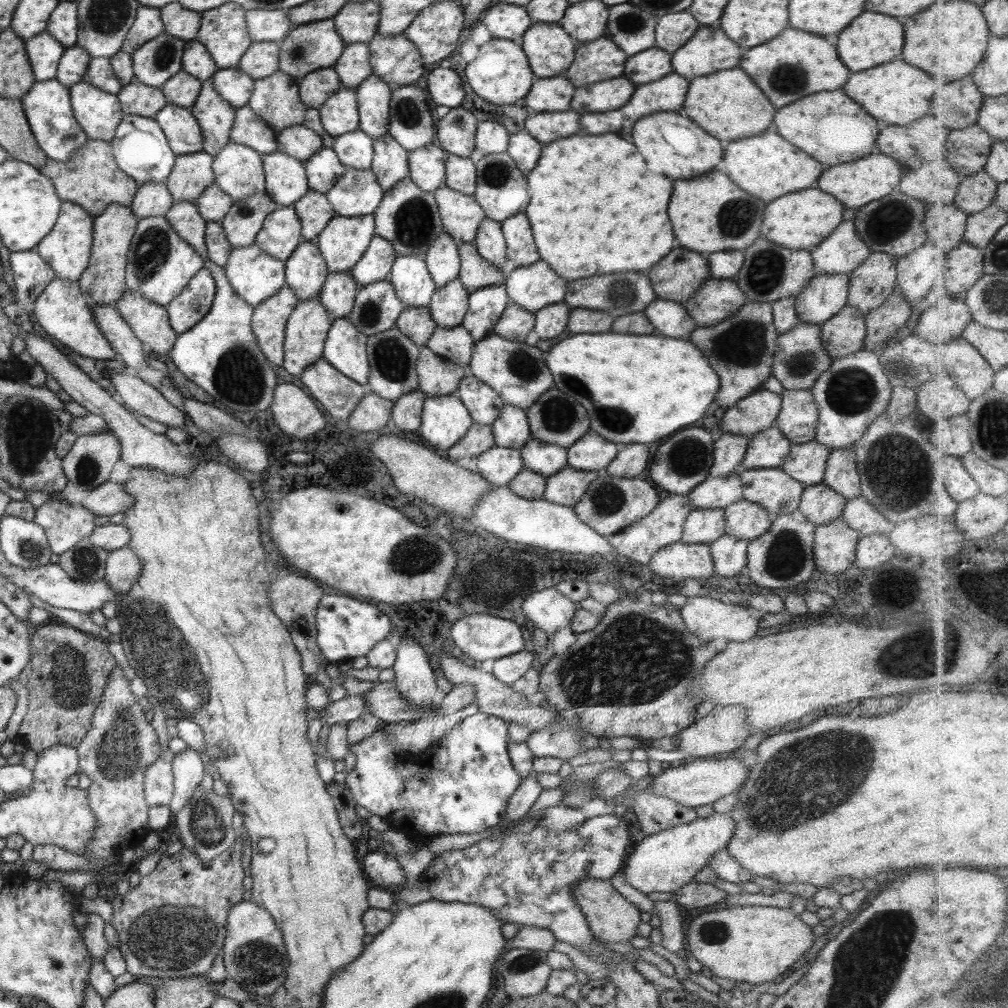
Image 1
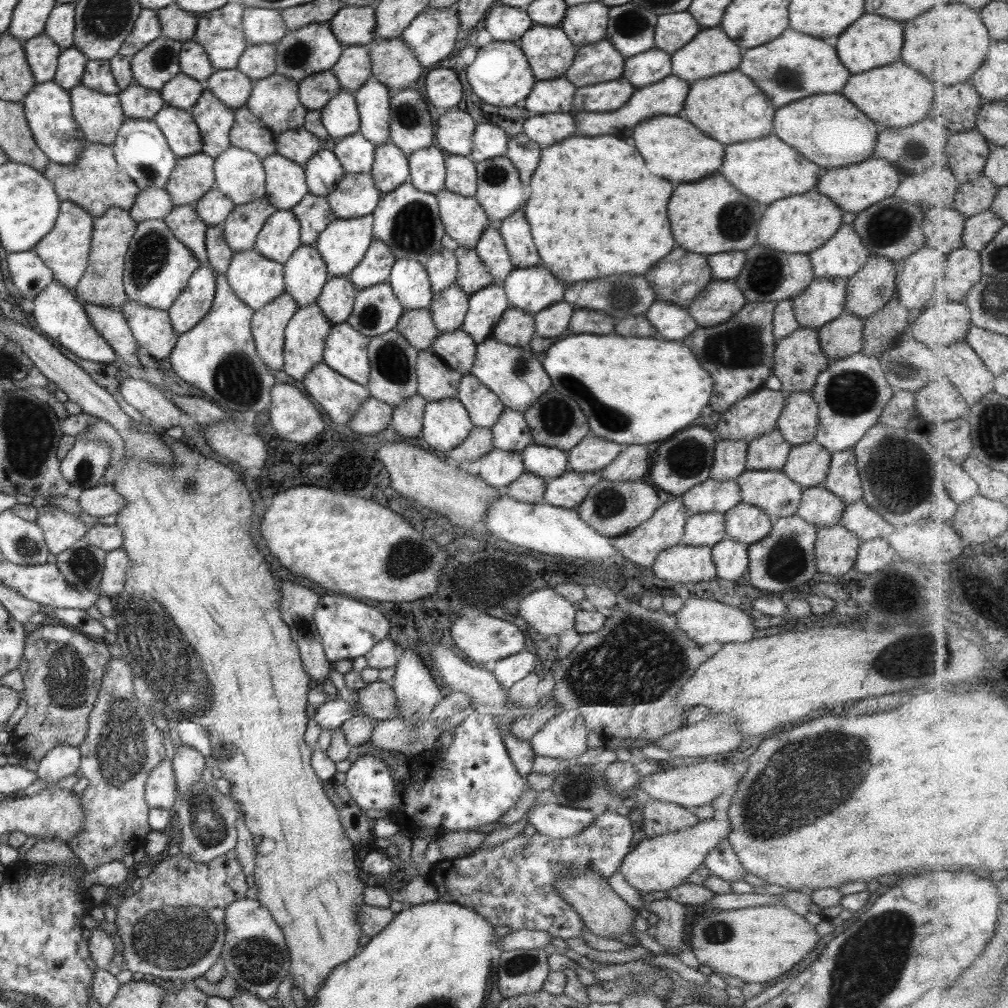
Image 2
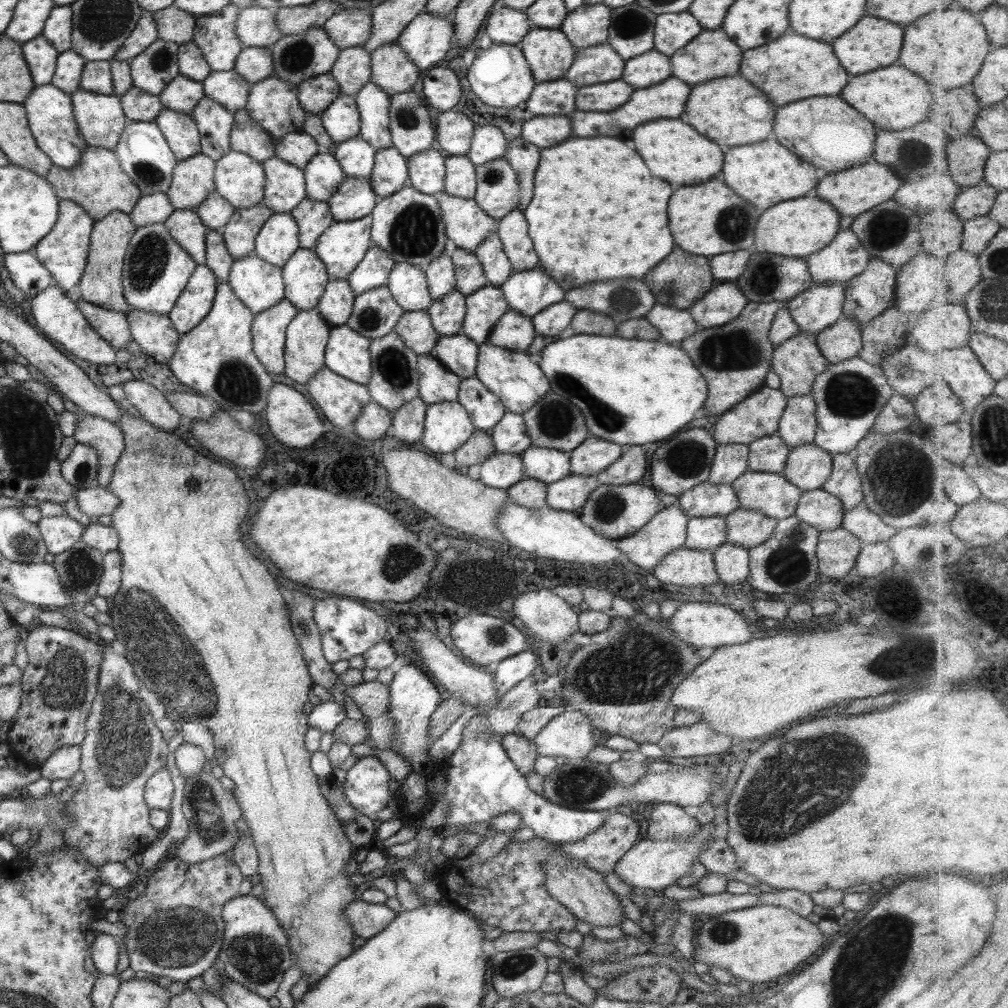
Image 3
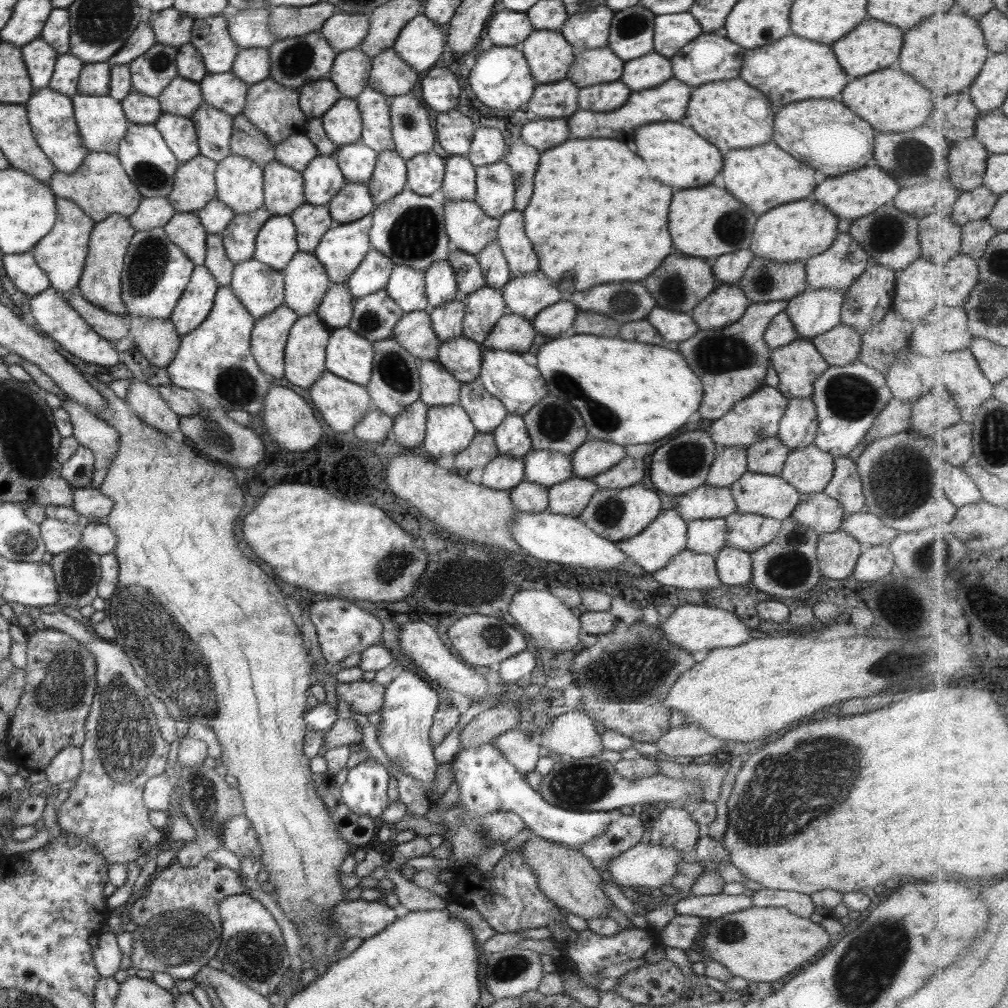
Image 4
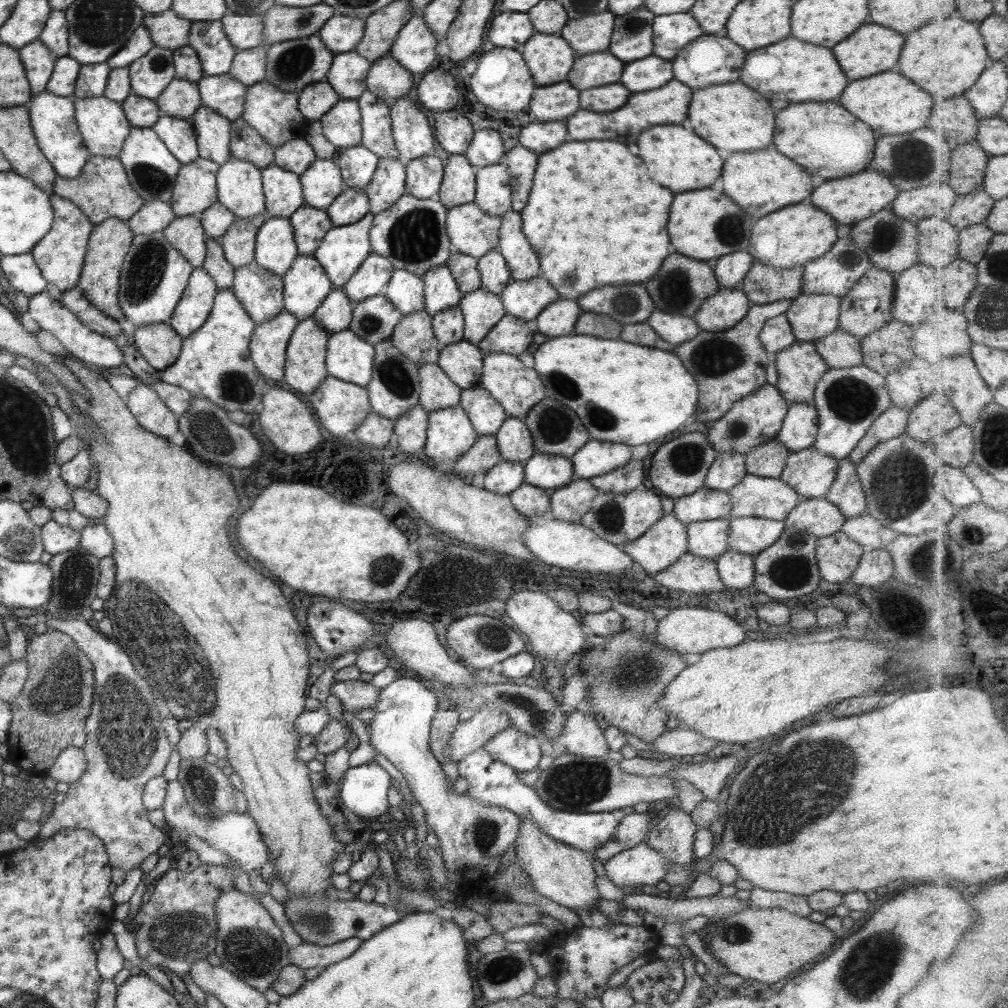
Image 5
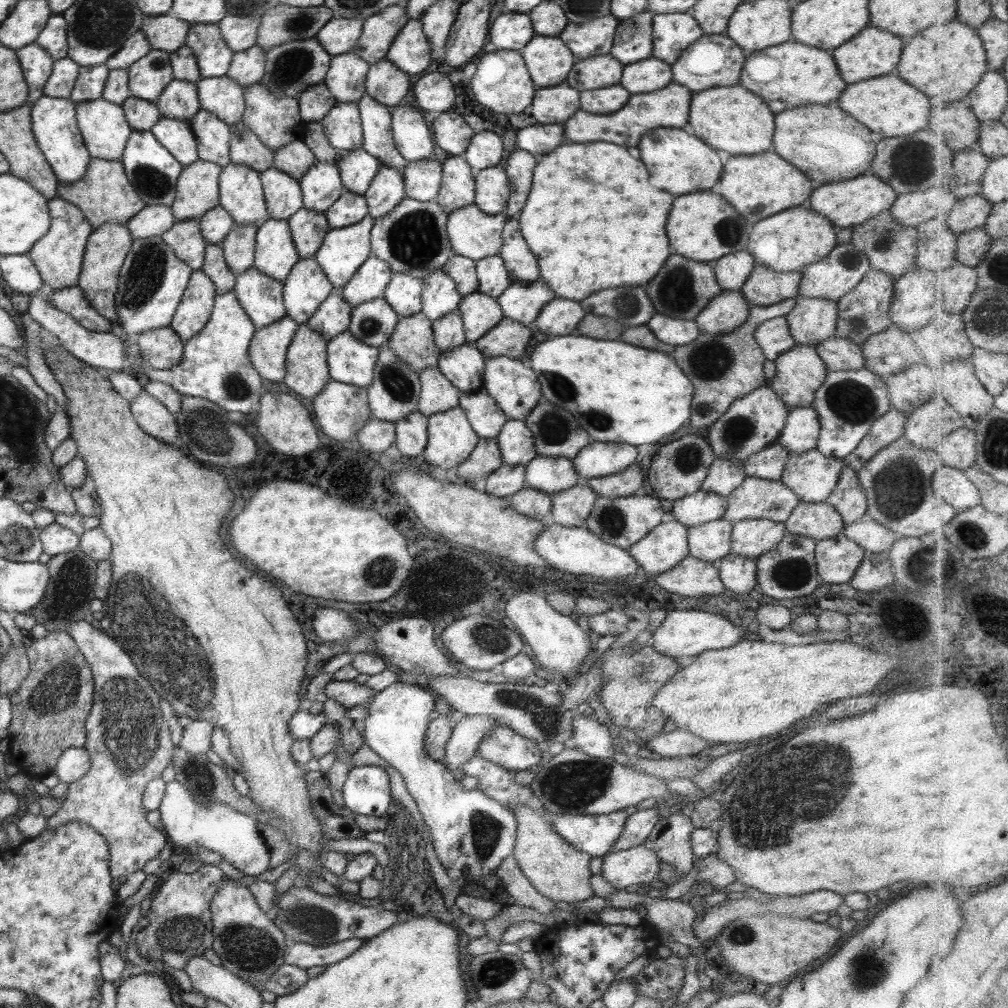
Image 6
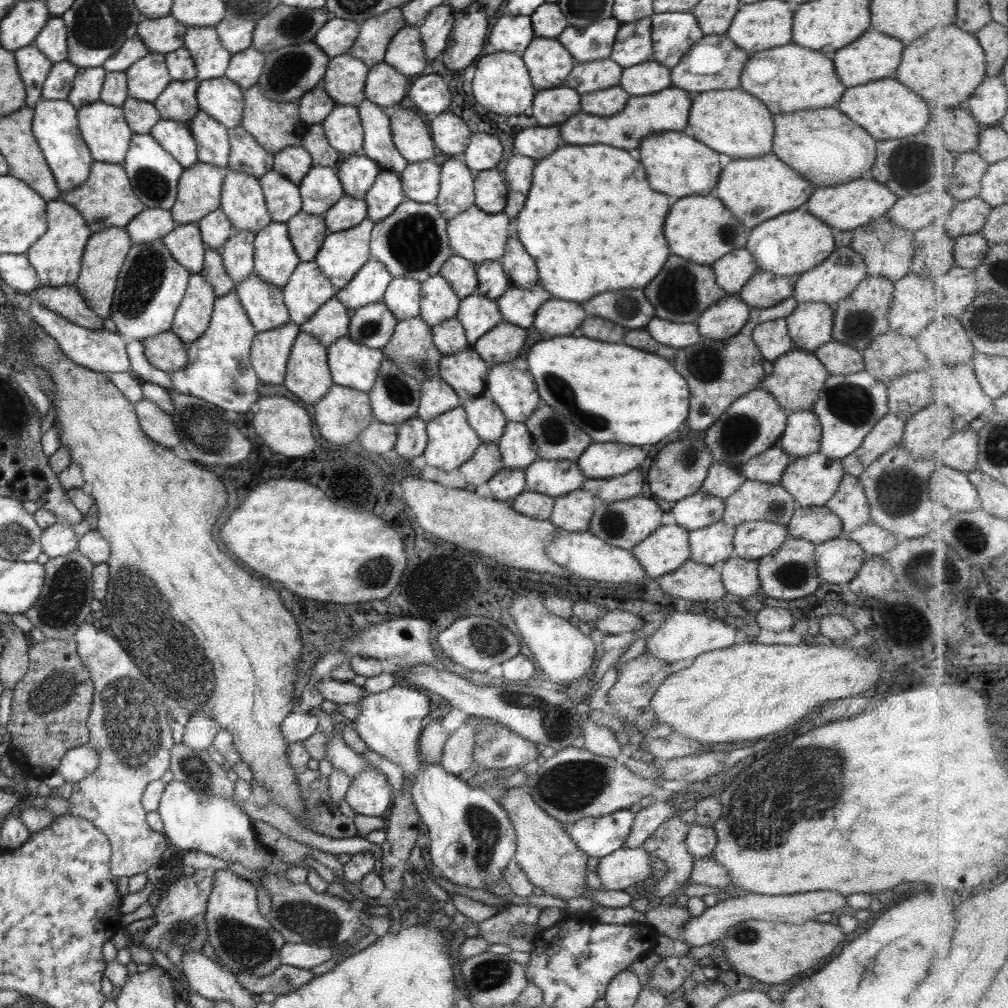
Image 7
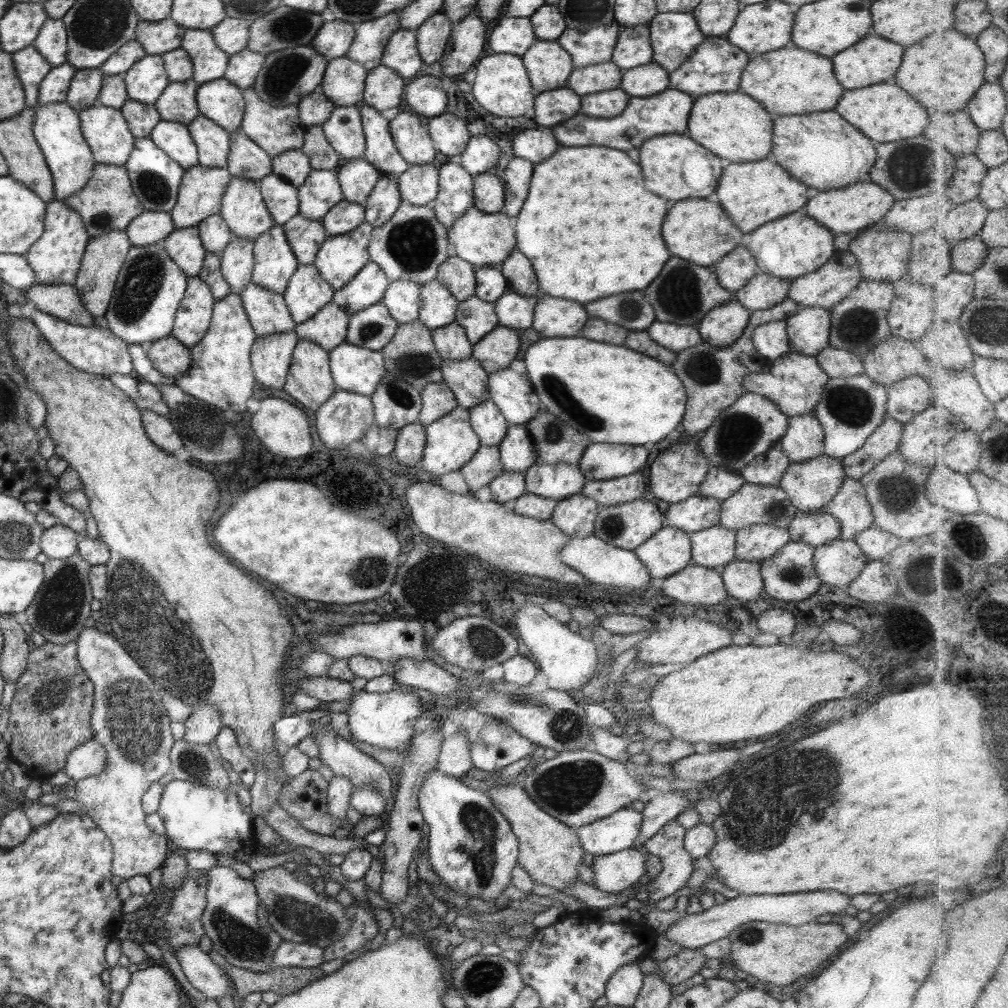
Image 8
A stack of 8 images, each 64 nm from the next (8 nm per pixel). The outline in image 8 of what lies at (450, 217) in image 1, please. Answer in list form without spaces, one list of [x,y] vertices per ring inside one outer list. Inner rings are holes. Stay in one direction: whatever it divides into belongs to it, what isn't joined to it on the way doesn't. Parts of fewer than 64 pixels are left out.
[[[473,206],[446,231],[450,252],[475,269],[484,266],[499,267],[516,246],[513,219],[503,212],[485,214]]]

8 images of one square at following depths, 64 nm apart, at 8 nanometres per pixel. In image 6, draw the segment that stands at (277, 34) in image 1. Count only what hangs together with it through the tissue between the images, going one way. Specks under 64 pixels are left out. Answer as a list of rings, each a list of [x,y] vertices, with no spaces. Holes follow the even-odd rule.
[[[227,14],[217,23],[217,27],[227,48],[236,53],[255,45],[259,22],[257,18],[239,18]]]

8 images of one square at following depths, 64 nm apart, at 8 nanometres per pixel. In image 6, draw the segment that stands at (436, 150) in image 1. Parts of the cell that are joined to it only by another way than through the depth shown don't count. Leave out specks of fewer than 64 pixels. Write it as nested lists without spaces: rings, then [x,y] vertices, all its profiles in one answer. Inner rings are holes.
[[[434,157],[408,162],[401,176],[405,197],[419,202],[435,200],[440,190],[441,164]]]

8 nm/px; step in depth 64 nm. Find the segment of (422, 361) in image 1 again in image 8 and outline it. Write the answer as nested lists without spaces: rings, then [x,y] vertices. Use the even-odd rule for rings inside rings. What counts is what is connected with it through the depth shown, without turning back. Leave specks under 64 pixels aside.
[[[443,382],[427,383],[419,391],[422,405],[416,423],[423,428],[457,407],[453,393]]]

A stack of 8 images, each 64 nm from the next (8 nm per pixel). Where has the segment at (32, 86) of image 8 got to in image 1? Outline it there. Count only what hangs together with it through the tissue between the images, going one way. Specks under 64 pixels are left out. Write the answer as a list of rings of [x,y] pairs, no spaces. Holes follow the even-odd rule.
[[[44,31],[25,40],[24,47],[36,82],[55,79],[58,60],[64,50],[63,46]]]

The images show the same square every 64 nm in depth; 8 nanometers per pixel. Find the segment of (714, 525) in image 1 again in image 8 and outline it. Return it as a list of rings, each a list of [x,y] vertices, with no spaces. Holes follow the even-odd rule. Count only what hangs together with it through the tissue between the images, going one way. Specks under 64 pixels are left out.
[[[715,525],[689,535],[692,564],[719,570],[735,558],[736,531]]]

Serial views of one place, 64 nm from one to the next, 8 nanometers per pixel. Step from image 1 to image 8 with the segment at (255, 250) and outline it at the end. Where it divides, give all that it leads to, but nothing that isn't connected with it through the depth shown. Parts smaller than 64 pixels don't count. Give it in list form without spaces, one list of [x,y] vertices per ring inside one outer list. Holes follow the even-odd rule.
[[[251,281],[239,295],[247,322],[256,337],[285,333],[295,328],[282,294],[265,290]]]

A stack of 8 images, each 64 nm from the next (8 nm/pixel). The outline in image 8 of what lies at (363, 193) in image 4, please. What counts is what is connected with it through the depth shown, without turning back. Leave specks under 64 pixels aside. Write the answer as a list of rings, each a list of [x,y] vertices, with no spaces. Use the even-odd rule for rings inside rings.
[[[341,199],[320,219],[326,236],[348,233],[364,222],[363,205]]]

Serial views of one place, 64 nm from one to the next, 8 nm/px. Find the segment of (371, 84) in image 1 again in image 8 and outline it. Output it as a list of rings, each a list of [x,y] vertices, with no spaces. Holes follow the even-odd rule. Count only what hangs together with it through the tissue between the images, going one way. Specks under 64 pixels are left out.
[[[362,104],[359,107],[361,126],[365,138],[363,158],[380,174],[397,178],[410,167],[397,152],[388,121],[379,111]]]

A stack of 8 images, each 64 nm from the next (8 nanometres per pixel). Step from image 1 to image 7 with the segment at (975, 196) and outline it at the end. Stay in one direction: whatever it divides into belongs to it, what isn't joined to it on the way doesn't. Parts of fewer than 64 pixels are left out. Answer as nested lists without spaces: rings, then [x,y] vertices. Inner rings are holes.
[[[980,196],[966,201],[958,201],[953,212],[946,220],[935,222],[938,229],[945,228],[949,235],[957,238],[963,235],[981,233],[987,225],[992,206]]]

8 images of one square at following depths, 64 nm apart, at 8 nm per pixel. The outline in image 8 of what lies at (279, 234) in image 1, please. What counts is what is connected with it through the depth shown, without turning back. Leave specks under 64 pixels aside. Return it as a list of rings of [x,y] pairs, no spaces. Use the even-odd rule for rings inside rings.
[[[274,225],[261,233],[252,246],[251,281],[277,294],[283,294],[298,265],[281,228]]]

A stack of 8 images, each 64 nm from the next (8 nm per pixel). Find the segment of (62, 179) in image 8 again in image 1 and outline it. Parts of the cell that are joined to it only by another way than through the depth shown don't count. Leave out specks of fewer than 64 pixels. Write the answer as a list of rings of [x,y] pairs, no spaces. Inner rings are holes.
[[[50,79],[36,82],[32,89],[21,97],[20,101],[24,103],[24,111],[28,117],[29,126],[32,127],[40,149],[44,151],[47,159],[65,162],[69,159],[71,153],[81,148],[87,141],[83,129],[73,118],[68,88],[62,86],[57,80]]]

